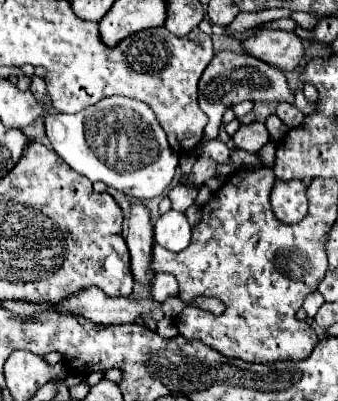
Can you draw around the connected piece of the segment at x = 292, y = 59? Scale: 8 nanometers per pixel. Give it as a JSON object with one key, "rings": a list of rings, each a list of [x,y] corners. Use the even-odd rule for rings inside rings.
{"rings":[[[265,29],[255,37],[245,39],[243,47],[249,55],[281,71],[293,71],[305,55],[303,41],[297,37],[297,33],[281,29]]]}

